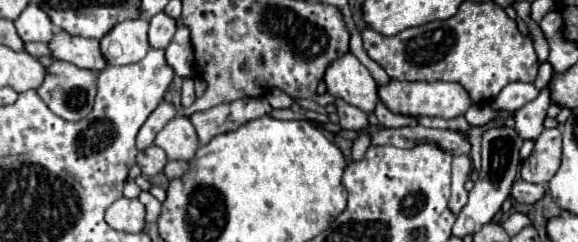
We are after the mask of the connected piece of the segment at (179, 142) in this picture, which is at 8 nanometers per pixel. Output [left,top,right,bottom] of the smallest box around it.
[154,117,200,161]

